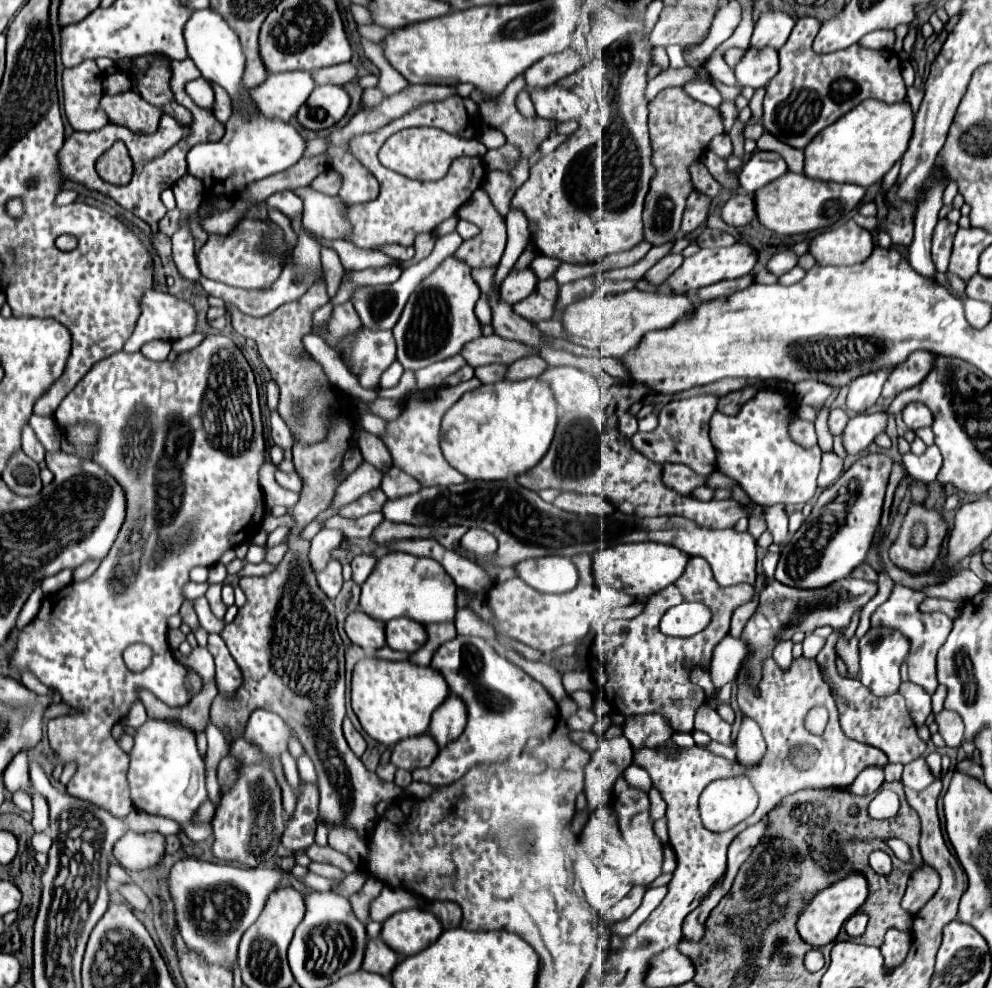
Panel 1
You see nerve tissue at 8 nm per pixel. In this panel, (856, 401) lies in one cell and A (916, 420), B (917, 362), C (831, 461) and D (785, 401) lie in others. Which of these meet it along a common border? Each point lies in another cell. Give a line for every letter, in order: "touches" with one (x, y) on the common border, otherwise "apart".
A: apart
B: touches (884, 382)
C: apart
D: apart

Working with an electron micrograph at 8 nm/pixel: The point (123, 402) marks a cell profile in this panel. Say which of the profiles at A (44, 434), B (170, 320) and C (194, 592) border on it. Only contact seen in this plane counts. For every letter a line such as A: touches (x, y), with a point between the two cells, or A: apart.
A: touches (57, 424)
B: touches (130, 352)
C: touches (183, 590)

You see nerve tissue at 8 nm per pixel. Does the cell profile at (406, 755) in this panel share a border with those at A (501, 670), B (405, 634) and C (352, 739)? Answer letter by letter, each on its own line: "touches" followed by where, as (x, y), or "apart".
A: touches (428, 764)
B: apart
C: apart

